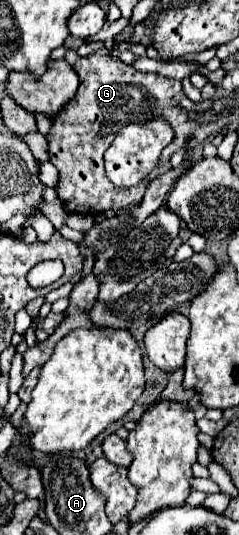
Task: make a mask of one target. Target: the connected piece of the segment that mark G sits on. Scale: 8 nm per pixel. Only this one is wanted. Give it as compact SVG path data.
M104 52L78 58L74 70L82 82L80 90L76 98L54 118L54 126L46 136L50 144L50 162L60 172L56 192L70 212L102 214L110 208L120 210L142 202L148 182L156 178L154 173L150 173L136 188L118 188L108 180L108 176L102 176L102 156L122 126L150 118L164 118L174 128L174 140L162 151L159 163L170 162L170 156L180 148L190 152L212 134L212 128L208 128L210 124L206 124L202 114L214 110L214 102L202 100L200 104L194 104L184 94L178 80L150 72L138 72Z

